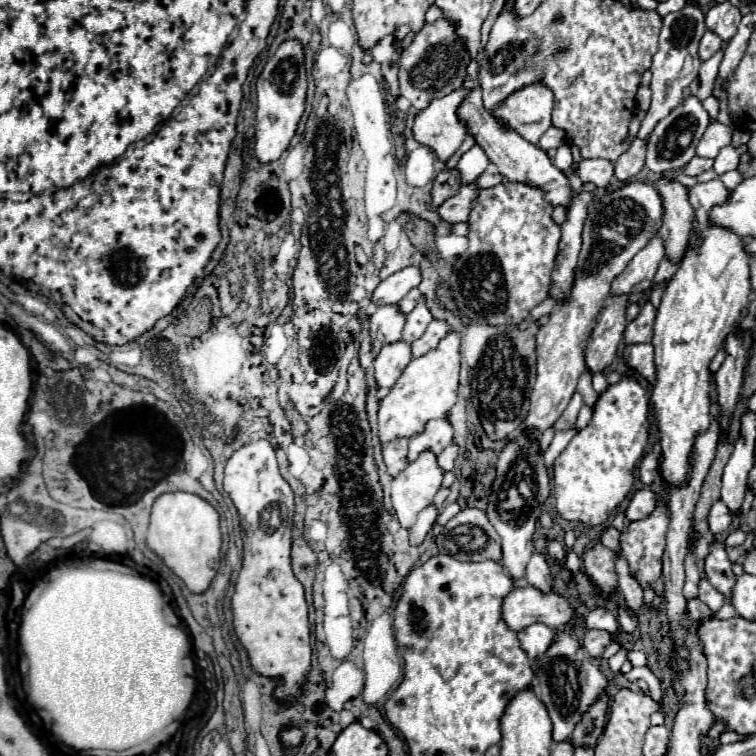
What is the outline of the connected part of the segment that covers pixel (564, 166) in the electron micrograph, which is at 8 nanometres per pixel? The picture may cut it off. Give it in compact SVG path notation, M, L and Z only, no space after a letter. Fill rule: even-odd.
M562 144L562 146L558 148L558 154L556 154L556 158L554 158L554 164L556 164L562 172L566 172L566 170L570 168L570 164L572 164L572 154L570 154L570 146L568 146L568 144Z

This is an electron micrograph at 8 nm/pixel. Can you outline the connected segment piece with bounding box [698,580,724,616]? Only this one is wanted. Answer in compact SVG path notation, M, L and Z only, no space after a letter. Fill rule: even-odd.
M700 580L698 600L700 600L700 602L704 602L704 604L710 608L712 616L716 616L716 612L724 606L724 596L722 596L716 588L712 588L708 580Z

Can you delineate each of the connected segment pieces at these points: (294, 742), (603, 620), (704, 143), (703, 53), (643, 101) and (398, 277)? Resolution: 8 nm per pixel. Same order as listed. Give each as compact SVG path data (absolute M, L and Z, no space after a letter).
M290 728L290 730L282 732L282 742L284 742L284 746L288 746L288 748L298 746L300 740L302 740L302 730L298 730L298 728Z
M594 608L586 616L586 628L600 628L600 630L608 630L608 632L616 634L618 632L618 620L608 608Z
M712 122L708 126L708 130L704 132L704 136L696 148L696 154L704 156L704 158L714 158L726 144L730 144L730 140L732 140L732 128L720 124L720 122Z
M706 30L706 34L700 40L700 50L698 50L700 60L712 58L720 48L722 48L722 40L718 40L718 36L714 36L714 32Z
M641 86L638 89L637 95L637 108L640 111L647 112L650 108L652 93L648 86Z
M418 264L408 266L390 278L382 280L380 286L374 290L372 300L376 304L398 304L412 288L416 288L422 282L422 270Z

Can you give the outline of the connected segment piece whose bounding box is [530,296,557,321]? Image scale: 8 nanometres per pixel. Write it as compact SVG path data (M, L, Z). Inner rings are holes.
M547 296L544 301L538 304L532 312L530 312L531 321L538 320L543 315L550 315L556 310L557 304L553 298Z

